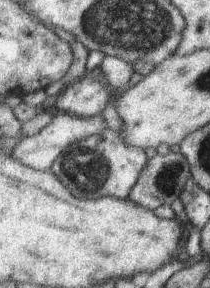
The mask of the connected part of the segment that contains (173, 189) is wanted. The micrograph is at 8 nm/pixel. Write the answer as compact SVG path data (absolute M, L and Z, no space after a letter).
M181 150L179 152L170 151L166 155L153 153L144 172L141 173L140 180L133 187L129 199L133 199L137 204L148 209L159 208L163 204L171 206L182 195L191 174L189 161Z

